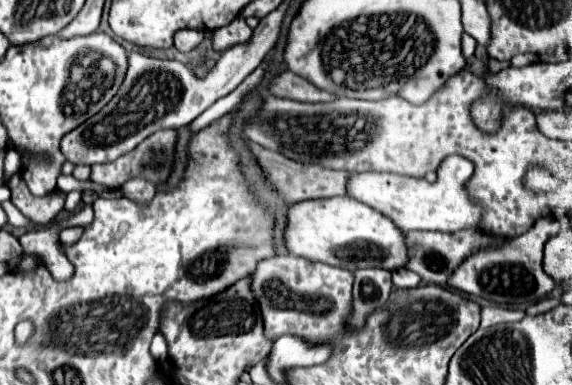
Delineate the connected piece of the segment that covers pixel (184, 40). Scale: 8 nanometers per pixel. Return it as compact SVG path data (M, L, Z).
M180 30L180 32L174 36L174 46L176 46L178 50L190 52L190 50L194 50L202 40L204 40L204 32L202 32L202 30Z

